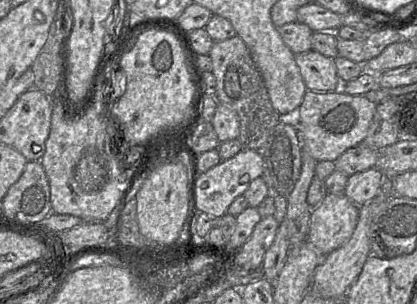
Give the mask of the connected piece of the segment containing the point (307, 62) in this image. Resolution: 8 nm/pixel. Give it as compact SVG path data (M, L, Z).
M309 50L295 54L295 61L308 90L323 93L341 88L334 59Z

